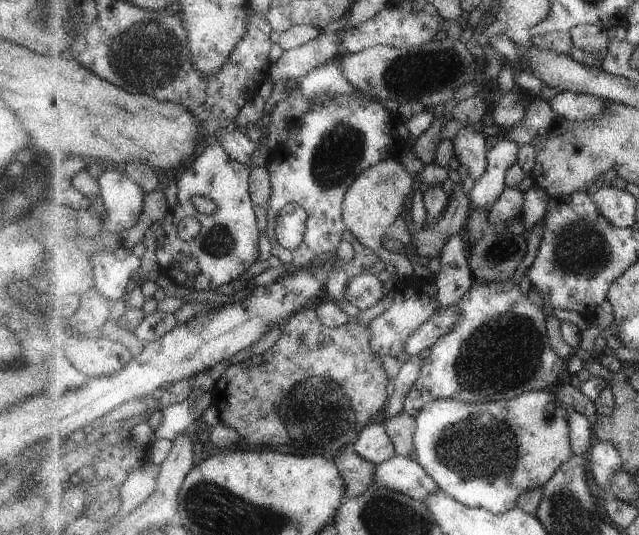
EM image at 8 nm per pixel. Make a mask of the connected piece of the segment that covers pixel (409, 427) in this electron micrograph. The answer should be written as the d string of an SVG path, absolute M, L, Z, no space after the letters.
M403 412L385 420L386 429L396 446L396 454L406 457L414 456L416 446L414 434L416 431L416 418Z

